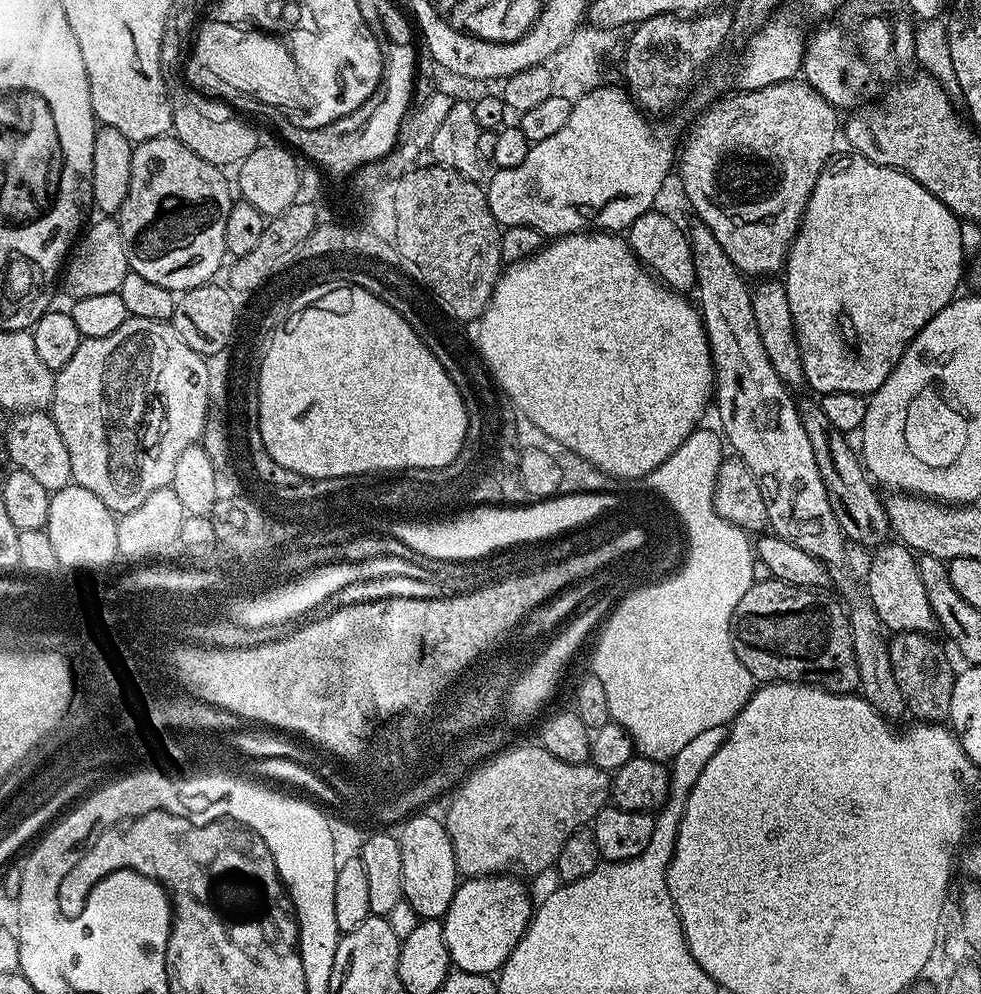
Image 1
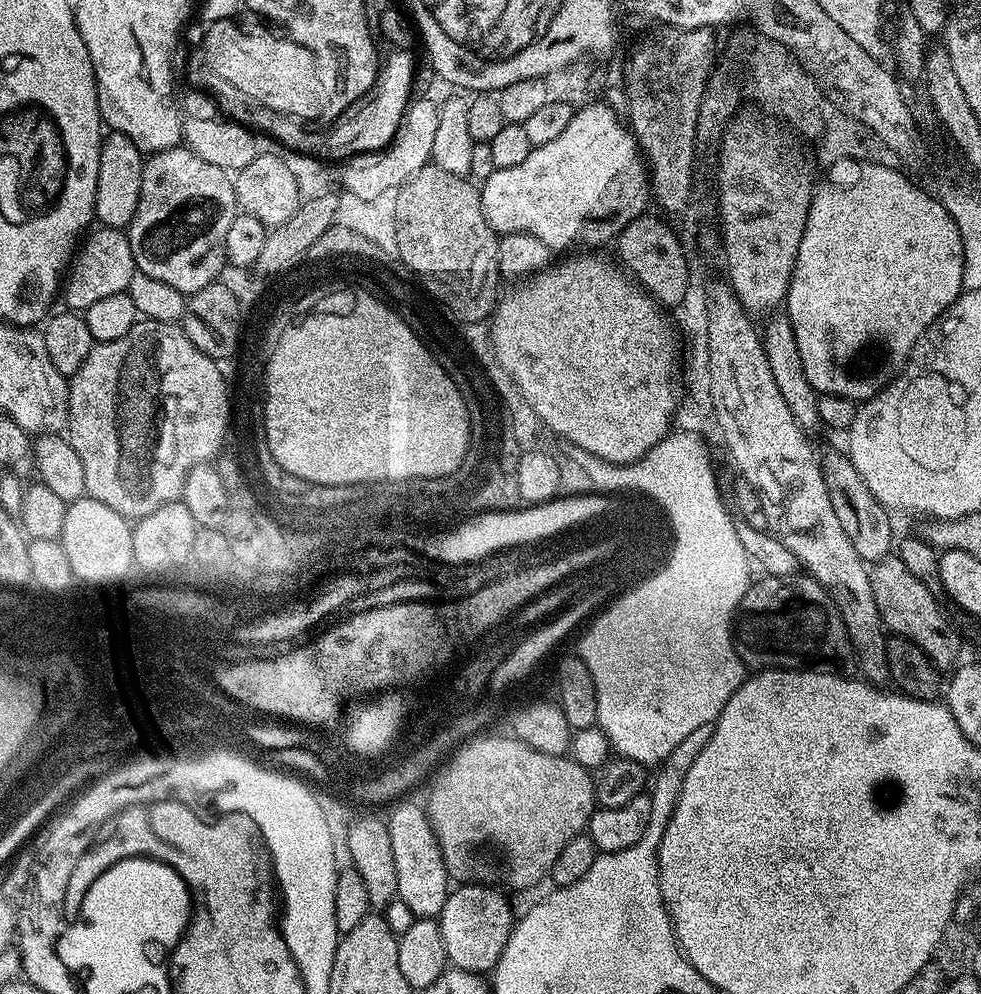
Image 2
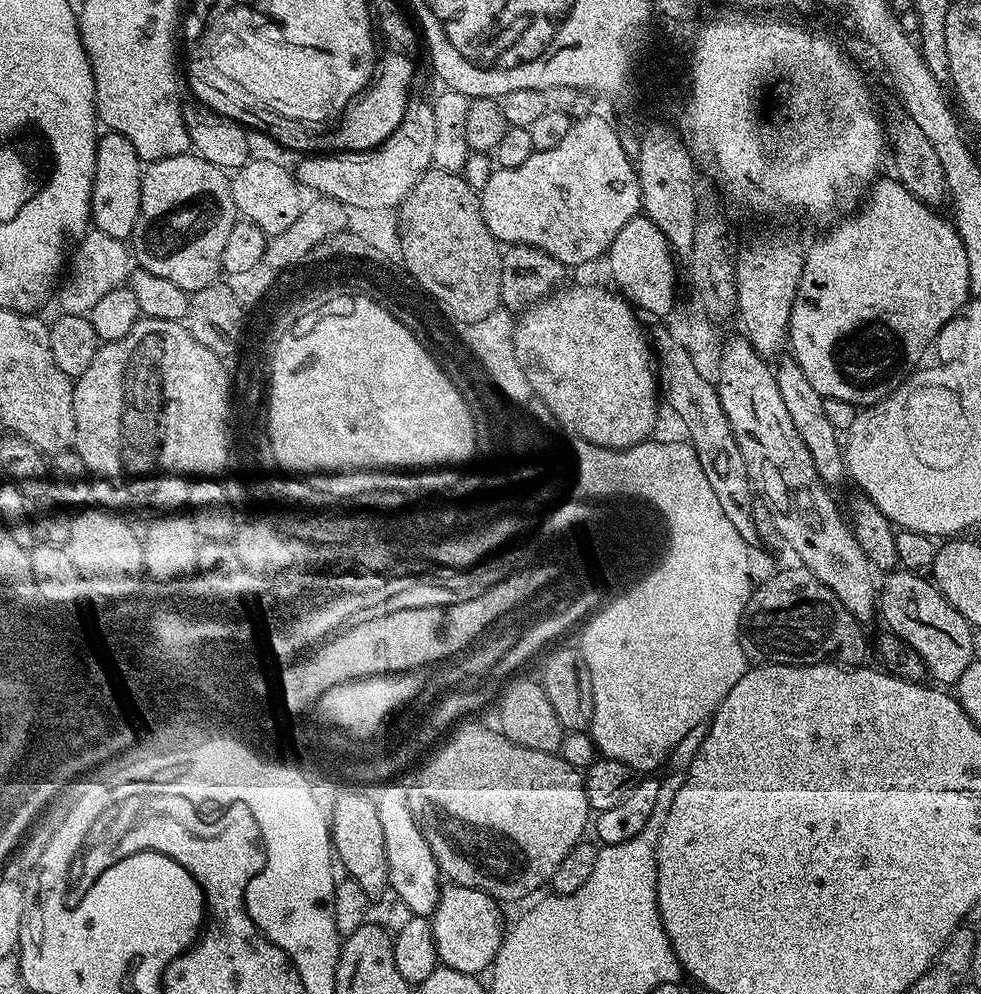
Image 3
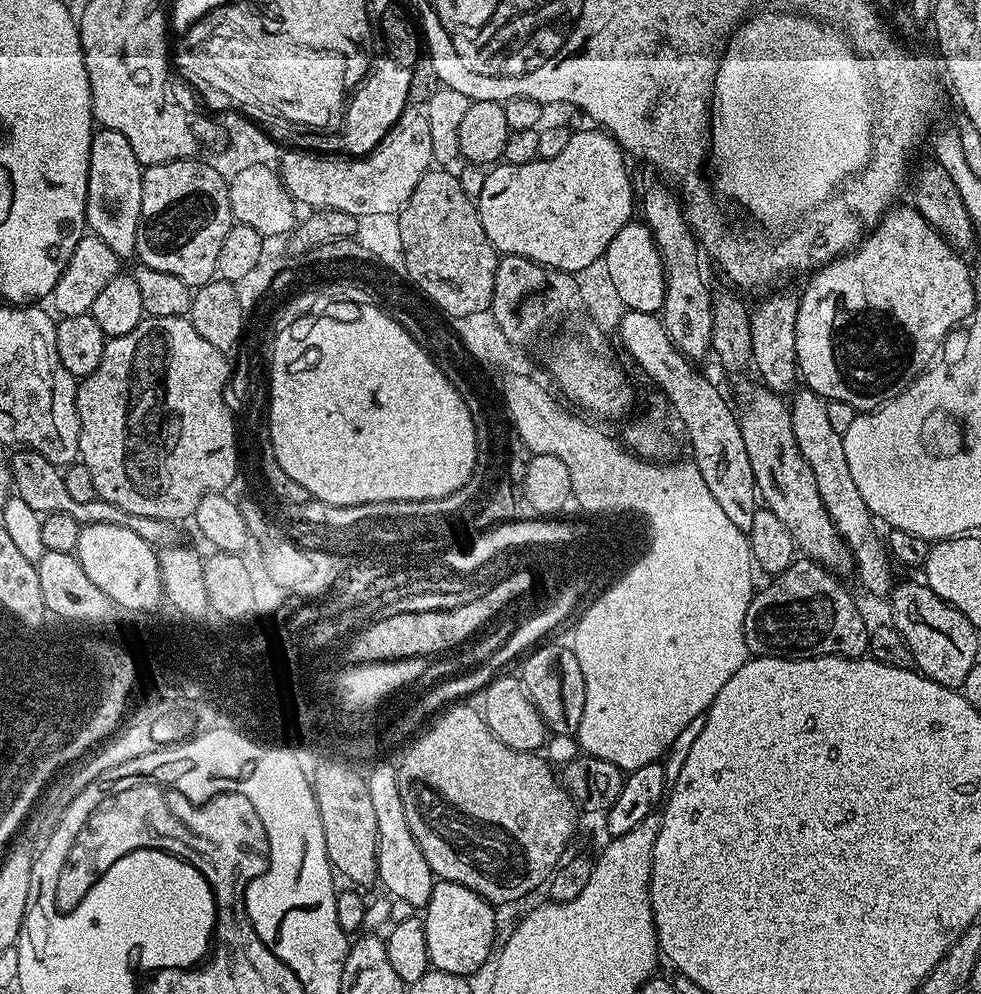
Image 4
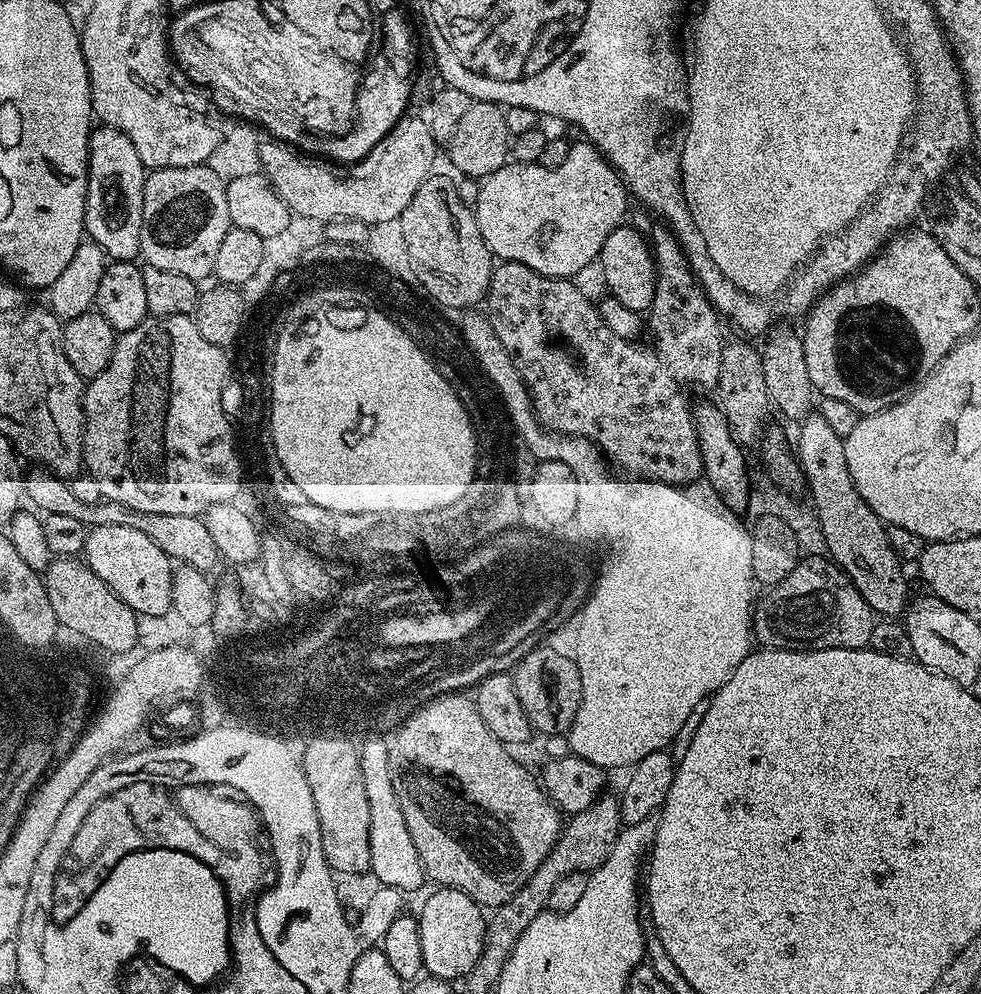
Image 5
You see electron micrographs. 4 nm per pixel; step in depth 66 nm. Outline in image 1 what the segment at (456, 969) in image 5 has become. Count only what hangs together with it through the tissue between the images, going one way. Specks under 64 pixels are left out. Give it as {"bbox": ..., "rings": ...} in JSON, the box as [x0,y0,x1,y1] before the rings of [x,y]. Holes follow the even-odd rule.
{"bbox":[442,874,534,976],"rings":[[[493,874],[473,876],[457,883],[456,893],[442,923],[448,953],[459,971],[487,976],[499,973],[503,968],[506,958],[510,958],[514,946],[518,946],[532,921],[534,900],[532,904],[523,882],[512,874]]]}

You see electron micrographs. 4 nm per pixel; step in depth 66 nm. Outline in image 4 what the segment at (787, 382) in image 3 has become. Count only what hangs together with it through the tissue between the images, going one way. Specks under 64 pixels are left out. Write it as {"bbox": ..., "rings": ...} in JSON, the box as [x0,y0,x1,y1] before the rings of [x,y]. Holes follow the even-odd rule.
{"bbox":[790,386,894,597],"rings":[[[807,386],[797,387],[790,396],[790,411],[798,450],[802,458],[806,458],[806,466],[810,466],[810,474],[814,474],[814,486],[818,486],[818,494],[822,498],[822,506],[826,506],[826,514],[830,514],[838,534],[852,554],[854,573],[856,572],[861,586],[870,595],[887,597],[894,587],[892,568],[888,565],[890,556],[882,536],[876,533],[877,521],[866,502],[862,502],[862,494],[858,494],[858,486],[846,462],[843,435],[834,430],[830,417],[826,415],[824,397]]]}

